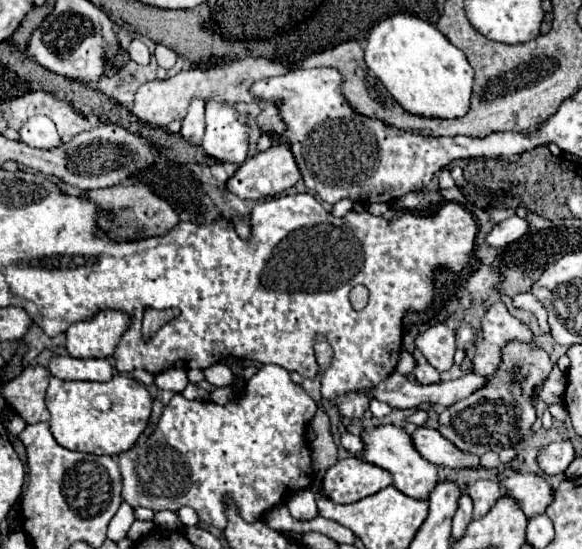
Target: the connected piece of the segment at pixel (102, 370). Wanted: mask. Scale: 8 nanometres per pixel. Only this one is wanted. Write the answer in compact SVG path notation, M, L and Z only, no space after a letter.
M57 355L49 361L49 373L65 381L109 381L113 367L107 359L75 359Z

